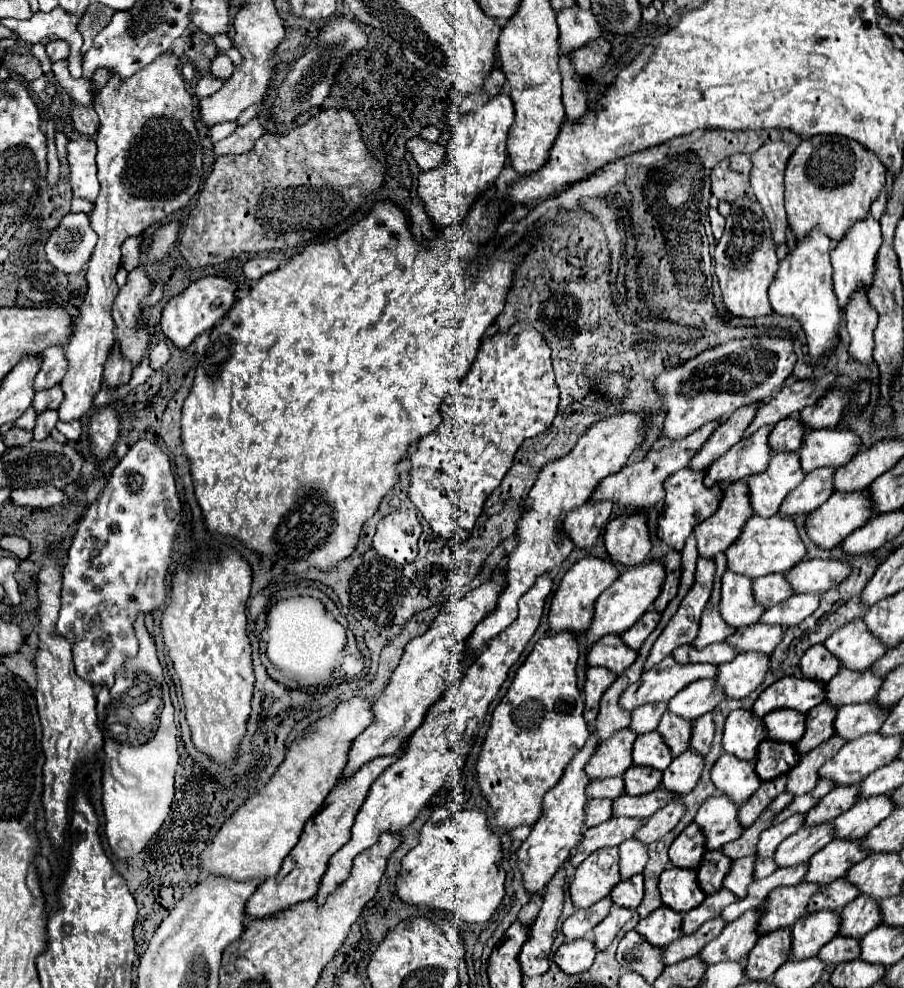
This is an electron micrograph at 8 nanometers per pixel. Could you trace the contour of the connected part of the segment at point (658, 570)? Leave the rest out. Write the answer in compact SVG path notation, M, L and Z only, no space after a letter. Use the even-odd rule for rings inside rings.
M647 562L647 564L639 564L633 566L629 570L625 570L595 602L595 614L593 614L593 622L585 634L585 646L591 648L599 638L607 636L607 634L623 634L625 630L629 630L647 610L649 606L655 602L655 598L659 596L661 584L665 578L665 568L661 562Z

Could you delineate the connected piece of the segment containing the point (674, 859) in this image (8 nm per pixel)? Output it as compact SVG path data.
M693 822L671 844L669 860L677 868L695 870L695 866L699 866L701 862L703 852L705 852L705 836L701 834L699 826Z

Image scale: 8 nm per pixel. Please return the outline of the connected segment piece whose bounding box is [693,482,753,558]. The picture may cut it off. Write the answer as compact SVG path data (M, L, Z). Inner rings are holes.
M731 482L723 488L723 498L713 516L693 528L701 558L715 558L739 536L743 524L753 516L745 482Z

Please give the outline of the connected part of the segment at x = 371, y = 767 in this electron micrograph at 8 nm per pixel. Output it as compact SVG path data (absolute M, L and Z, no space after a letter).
M397 754L397 756L393 756L393 758L391 758L391 756L381 756L381 758L375 758L375 760L367 762L367 764L363 766L363 770L357 770L357 772L351 776L351 780L341 780L341 782L329 792L329 796L327 796L327 800L325 800L325 806L305 824L303 834L301 834L297 846L295 846L295 848L289 852L289 856L285 858L281 870L279 870L273 878L265 880L265 882L253 892L253 896L247 900L245 914L247 914L249 918L261 920L261 918L267 918L267 916L269 916L269 918L271 918L271 916L277 916L279 912L283 912L283 910L287 910L287 908L293 908L293 906L297 906L297 904L301 904L301 902L305 902L305 900L309 900L309 898L315 896L315 892L317 892L317 888L319 888L319 882L321 882L321 876L325 874L325 868L327 868L329 858L331 858L341 846L345 846L345 844L349 842L353 820L355 820L355 816L357 816L357 812L359 812L359 808L361 808L361 804L363 804L363 800L365 800L365 796L367 796L367 792L369 792L369 786L371 786L373 780L375 780L387 766L391 766L399 756L401 756L401 754Z

